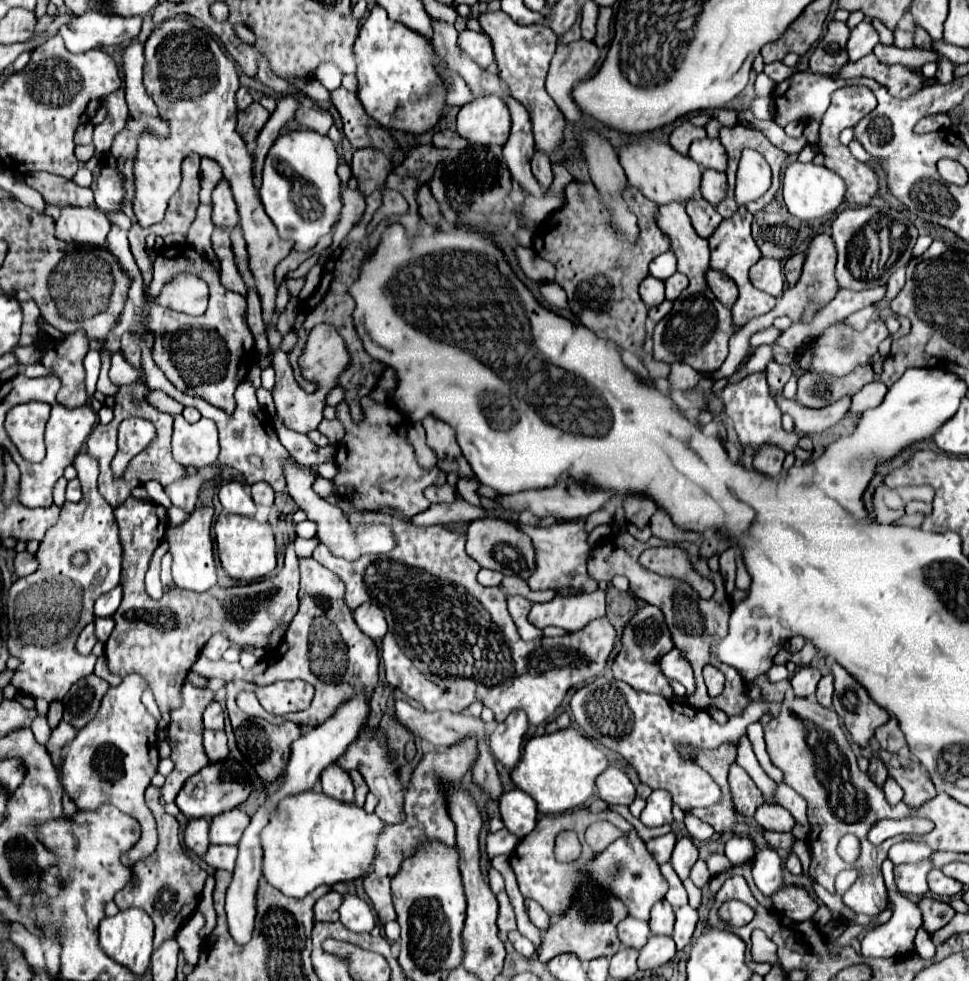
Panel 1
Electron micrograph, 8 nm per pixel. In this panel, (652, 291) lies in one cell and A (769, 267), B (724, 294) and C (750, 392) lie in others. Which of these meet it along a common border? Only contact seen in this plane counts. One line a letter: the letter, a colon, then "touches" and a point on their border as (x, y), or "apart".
A: apart
B: apart
C: apart

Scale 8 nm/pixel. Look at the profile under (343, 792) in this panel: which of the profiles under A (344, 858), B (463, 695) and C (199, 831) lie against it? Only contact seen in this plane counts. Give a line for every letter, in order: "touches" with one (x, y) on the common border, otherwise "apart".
A: touches (335, 798)
B: apart
C: apart

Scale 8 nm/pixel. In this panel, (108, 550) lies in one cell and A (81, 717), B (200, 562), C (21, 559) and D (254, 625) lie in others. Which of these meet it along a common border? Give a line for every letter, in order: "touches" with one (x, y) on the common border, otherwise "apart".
A: touches (74, 683)
B: apart
C: touches (33, 572)
D: touches (119, 543)

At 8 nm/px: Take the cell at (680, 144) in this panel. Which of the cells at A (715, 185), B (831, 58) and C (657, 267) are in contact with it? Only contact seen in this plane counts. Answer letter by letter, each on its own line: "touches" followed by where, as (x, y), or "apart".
A: apart
B: apart
C: apart

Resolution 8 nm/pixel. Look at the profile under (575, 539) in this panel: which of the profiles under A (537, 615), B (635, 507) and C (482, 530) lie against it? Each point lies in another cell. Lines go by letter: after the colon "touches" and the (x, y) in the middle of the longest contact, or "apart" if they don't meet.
A: touches (589, 592)
B: apart
C: touches (533, 547)

